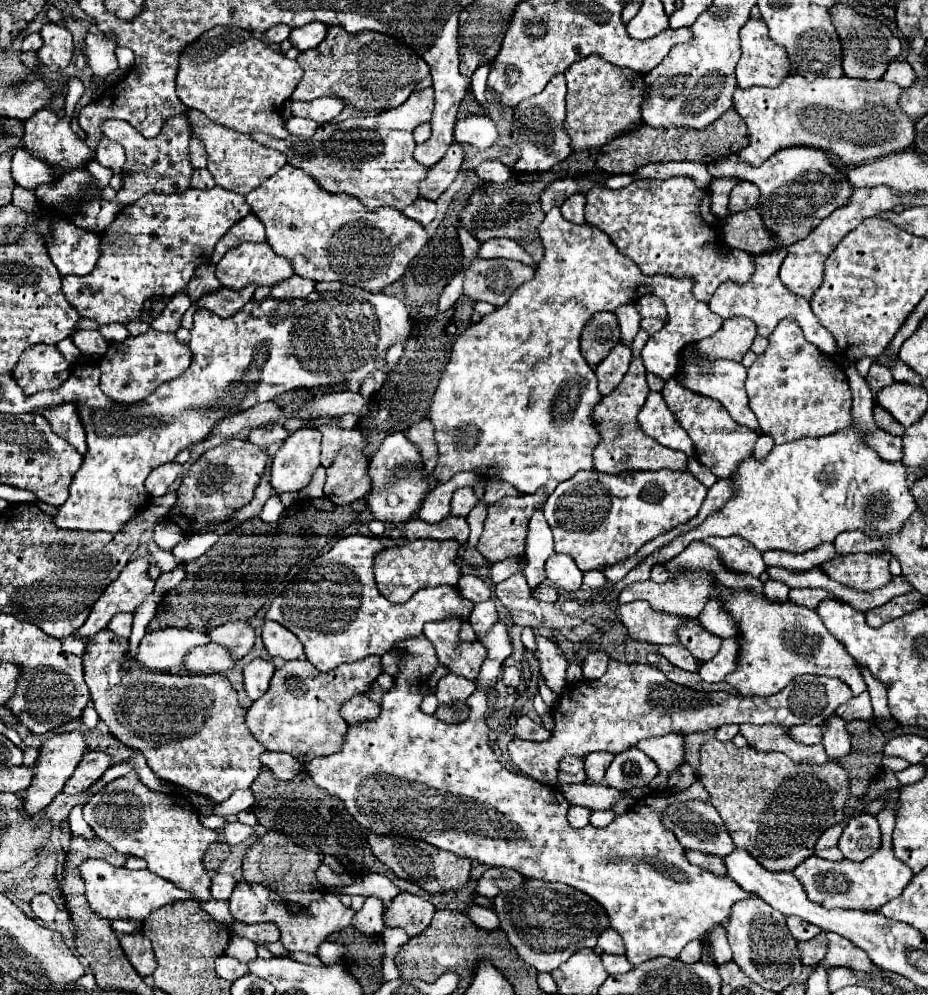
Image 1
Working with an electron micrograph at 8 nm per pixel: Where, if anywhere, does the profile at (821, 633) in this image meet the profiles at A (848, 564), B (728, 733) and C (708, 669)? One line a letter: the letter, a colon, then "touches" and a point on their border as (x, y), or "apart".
A: apart
B: apart
C: touches (737, 658)

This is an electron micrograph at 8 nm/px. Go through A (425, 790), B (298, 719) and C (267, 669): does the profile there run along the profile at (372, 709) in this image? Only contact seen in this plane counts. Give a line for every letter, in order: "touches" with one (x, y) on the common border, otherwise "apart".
A: touches (369, 720)
B: touches (344, 703)
C: apart

